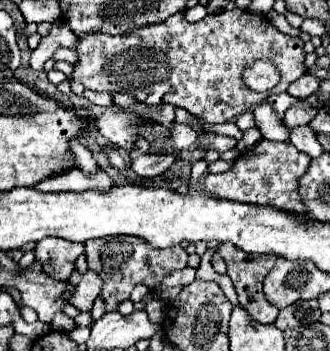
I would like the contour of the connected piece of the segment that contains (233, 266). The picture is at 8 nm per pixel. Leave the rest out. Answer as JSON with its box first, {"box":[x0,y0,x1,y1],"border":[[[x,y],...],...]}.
{"box":[217,243,279,325],"border":[[[221,243],[217,247],[221,257],[227,263],[227,275],[233,279],[233,285],[239,295],[239,305],[249,313],[257,323],[269,325],[275,323],[279,309],[267,303],[263,295],[263,279],[275,265],[275,255],[251,255],[237,249],[231,243]]]}

